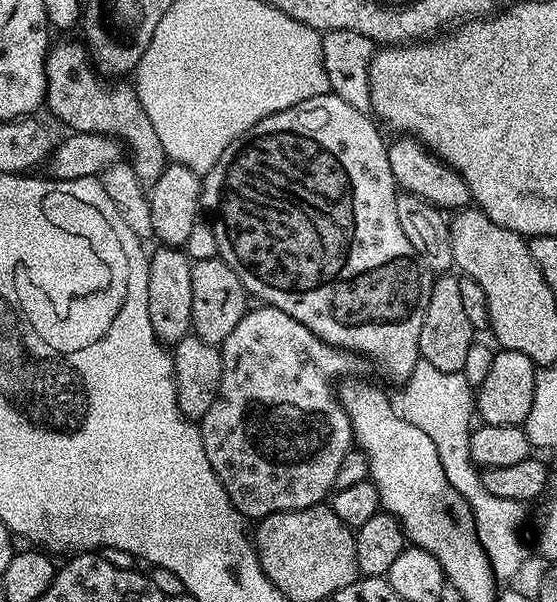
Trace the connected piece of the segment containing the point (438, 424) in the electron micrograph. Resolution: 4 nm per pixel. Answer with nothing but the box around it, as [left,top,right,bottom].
[399,360,526,579]

